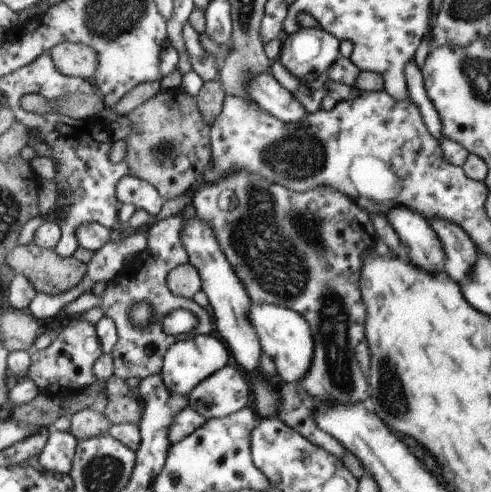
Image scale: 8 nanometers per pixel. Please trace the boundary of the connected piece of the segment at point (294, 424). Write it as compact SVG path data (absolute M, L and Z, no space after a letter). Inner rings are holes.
M233 170L213 184L203 182L203 178L199 178L189 188L189 200L191 200L191 212L203 222L207 222L209 226L213 226L215 236L221 244L221 250L227 256L237 278L245 286L245 292L251 304L265 302L281 308L291 308L299 316L303 316L305 322L309 324L309 330L313 336L311 338L313 360L311 360L309 372L301 380L293 384L283 384L277 390L279 408L275 418L287 424L289 428L293 428L295 432L299 432L311 444L339 458L345 446L315 426L313 406L317 402L331 402L331 400L357 402L367 398L365 376L361 376L359 362L355 358L355 348L357 344L363 342L363 316L365 316L365 310L363 310L365 306L363 302L359 302L361 300L361 292L359 292L361 254L369 250L373 244L373 230L367 214L357 208L361 204L355 204L335 188L317 186L309 192L299 194L249 170L239 170L239 172Z

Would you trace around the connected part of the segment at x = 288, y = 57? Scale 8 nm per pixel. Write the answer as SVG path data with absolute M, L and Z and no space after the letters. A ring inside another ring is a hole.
M299 28L295 34L281 36L279 62L297 78L325 78L337 56L339 40L321 28Z

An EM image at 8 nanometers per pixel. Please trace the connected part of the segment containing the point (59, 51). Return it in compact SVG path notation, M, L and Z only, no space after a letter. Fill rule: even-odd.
M57 44L47 52L55 68L71 78L89 78L97 68L97 54L85 44Z

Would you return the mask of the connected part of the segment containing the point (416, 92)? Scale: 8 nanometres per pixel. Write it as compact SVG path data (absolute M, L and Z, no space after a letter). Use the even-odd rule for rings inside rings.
M411 60L407 66L405 66L405 80L407 80L407 94L409 94L409 100L415 102L415 106L419 108L421 112L421 118L423 118L423 124L425 128L429 130L429 134L437 140L441 152L443 152L443 158L453 164L453 166L459 166L463 164L465 156L469 154L467 150L463 150L461 146L457 146L457 142L451 142L451 140L445 140L441 136L441 122L439 122L439 116L431 104L431 100L427 98L425 94L425 86L423 86L423 76L421 76L421 70L419 66Z

